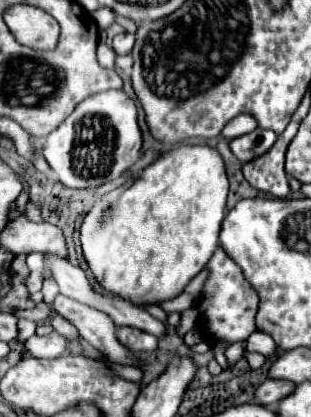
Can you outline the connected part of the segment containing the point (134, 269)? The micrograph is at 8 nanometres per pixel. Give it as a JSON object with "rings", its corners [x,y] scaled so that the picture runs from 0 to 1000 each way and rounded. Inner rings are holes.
{"rings":[[[579,350],[457,408],[444,427],[412,432],[386,451],[322,470],[257,542],[257,585],[270,624],[347,705],[418,719],[437,734],[521,729],[592,700],[605,676],[656,647],[688,600],[727,513],[733,427],[714,374],[675,350]]]}

